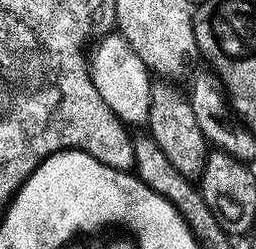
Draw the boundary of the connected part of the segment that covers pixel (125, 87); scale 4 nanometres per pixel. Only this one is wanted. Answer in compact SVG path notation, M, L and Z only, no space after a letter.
M112 33L94 48L93 58L91 54L87 62L89 75L93 77L93 83L99 90L99 96L103 96L107 108L111 108L111 112L115 112L115 116L120 122L125 123L129 128L144 127L149 121L151 108L153 87L151 72L145 67L143 60L139 60L139 56L135 56L131 44L127 44L127 40L121 37L120 33Z

